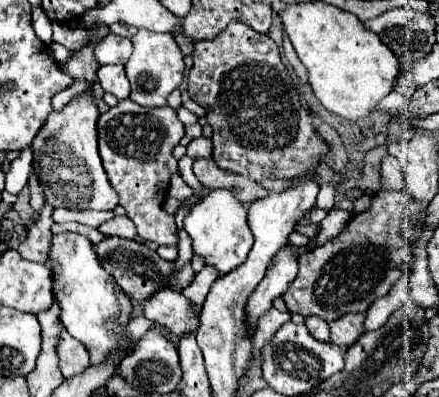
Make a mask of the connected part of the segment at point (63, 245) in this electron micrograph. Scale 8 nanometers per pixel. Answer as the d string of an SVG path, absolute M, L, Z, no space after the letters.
M72 232L54 234L50 260L58 266L54 276L54 294L60 300L62 324L68 334L88 346L92 364L102 364L118 348L122 328L132 318L132 302L124 294L124 290L116 286L116 280L100 266L90 240Z

